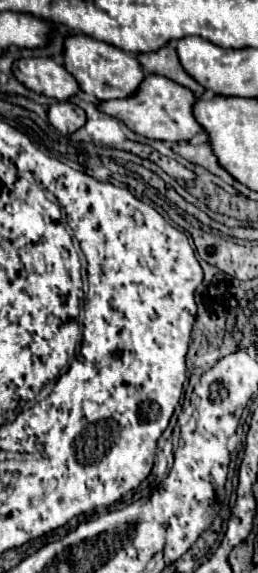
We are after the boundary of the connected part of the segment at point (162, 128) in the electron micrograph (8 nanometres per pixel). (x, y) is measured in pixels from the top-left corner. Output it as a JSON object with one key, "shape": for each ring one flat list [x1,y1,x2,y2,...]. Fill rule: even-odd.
{"shape":[[148,75,142,81,142,87,138,89,136,95,132,95,130,99,102,101,98,109,120,119,124,125,128,125,128,129,132,129,138,135,166,141,166,143,182,143,182,141,190,141,194,135,204,133,204,127,194,117,192,111,194,105,196,105,196,95,188,87,182,87,172,79,160,75]]}

